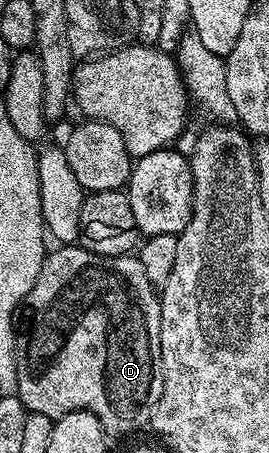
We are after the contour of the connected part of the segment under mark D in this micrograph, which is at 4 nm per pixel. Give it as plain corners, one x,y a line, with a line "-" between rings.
62,244
51,249
40,268
40,276
36,276
36,284
28,292
24,303
26,315
20,318
20,333
16,338
16,357
18,360
18,392
17,398
23,402
31,414
43,414
52,419
63,418
71,407
86,406
102,415
102,428
126,430
142,422
148,415
150,403
158,396
159,387
164,386
162,379
162,357
160,356
160,320
162,319
162,303
159,291
150,283
150,274
140,259
130,254
118,254
109,258
96,252
88,252
81,244

